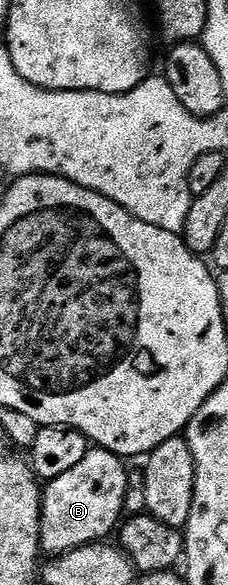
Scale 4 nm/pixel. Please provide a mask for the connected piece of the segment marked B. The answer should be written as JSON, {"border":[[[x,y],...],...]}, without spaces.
{"border":[[[91,447],[88,455],[77,467],[69,469],[60,479],[52,479],[42,490],[42,552],[46,555],[71,553],[81,545],[93,545],[101,542],[110,532],[119,528],[123,520],[122,508],[126,505],[126,488],[130,485],[130,477],[126,474],[127,462],[109,453],[106,449]]]}

